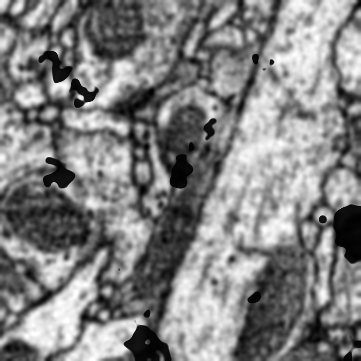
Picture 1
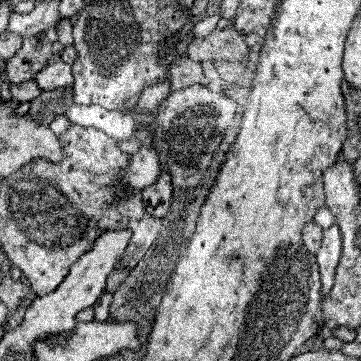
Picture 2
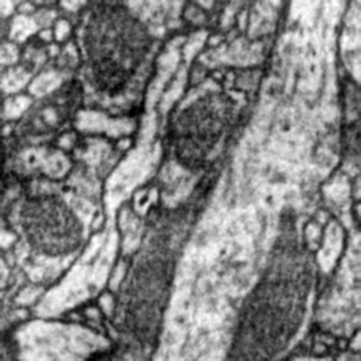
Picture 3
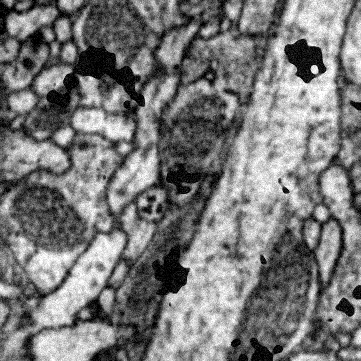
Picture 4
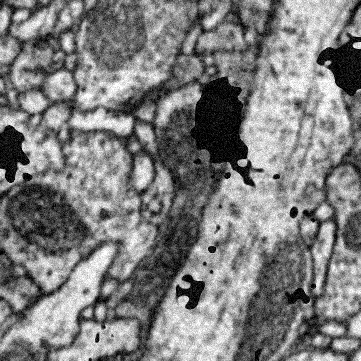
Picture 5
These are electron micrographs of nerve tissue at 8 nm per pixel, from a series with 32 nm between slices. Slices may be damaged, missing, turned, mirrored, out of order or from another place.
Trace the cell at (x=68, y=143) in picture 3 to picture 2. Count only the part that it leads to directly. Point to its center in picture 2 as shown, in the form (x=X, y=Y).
(x=59, y=125)

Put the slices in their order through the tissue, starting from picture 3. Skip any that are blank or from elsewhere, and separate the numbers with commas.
3, 4, 2, 5, 1

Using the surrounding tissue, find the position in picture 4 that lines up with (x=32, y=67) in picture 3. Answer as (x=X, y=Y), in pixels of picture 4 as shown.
(x=34, y=65)

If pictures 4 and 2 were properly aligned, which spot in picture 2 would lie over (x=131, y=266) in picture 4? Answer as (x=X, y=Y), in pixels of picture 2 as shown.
(x=135, y=264)

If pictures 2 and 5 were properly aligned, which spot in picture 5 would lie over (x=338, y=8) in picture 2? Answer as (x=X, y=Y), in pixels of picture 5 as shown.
(x=332, y=9)

